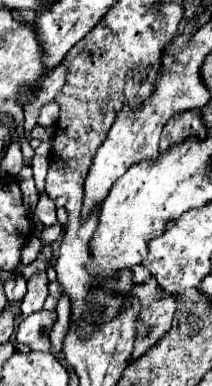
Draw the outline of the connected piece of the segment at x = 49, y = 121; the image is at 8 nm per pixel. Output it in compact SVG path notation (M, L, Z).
M56 101L42 107L37 123L43 127L53 127L59 117L59 106Z

